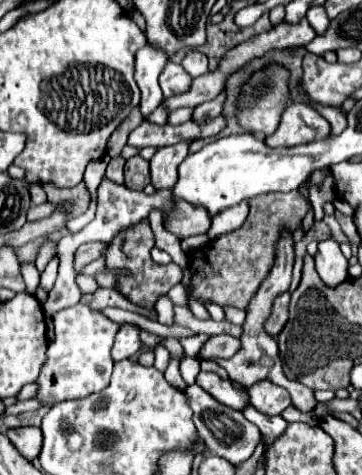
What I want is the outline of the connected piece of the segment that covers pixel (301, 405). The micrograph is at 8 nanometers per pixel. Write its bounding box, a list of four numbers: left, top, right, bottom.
[213,232,317,412]

